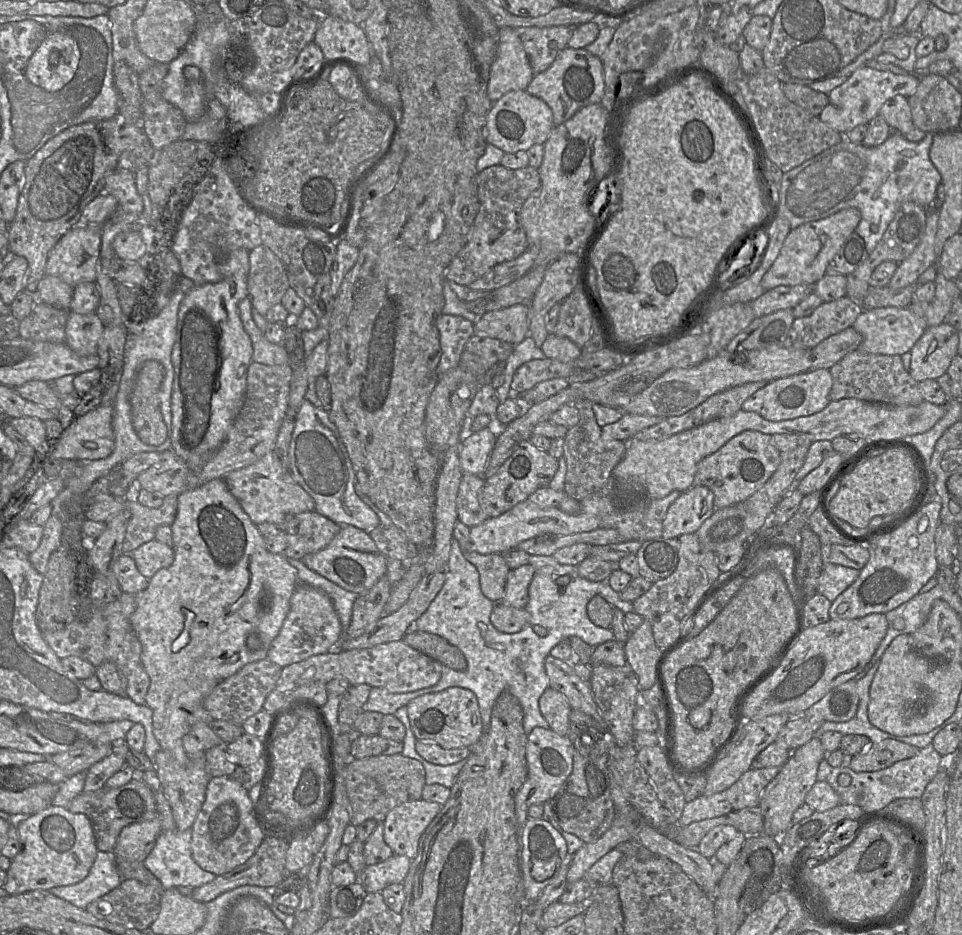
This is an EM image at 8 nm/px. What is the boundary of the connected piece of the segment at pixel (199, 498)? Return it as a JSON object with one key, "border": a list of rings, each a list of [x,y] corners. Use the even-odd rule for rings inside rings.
{"border":[[[213,479],[193,490],[178,495],[176,518],[170,526],[173,537],[174,561],[171,566],[158,570],[150,579],[148,586],[135,595],[136,609],[130,621],[141,644],[141,661],[150,678],[146,703],[153,713],[153,734],[162,750],[168,751],[182,766],[189,765],[190,756],[186,754],[182,738],[197,722],[211,724],[214,720],[204,709],[203,700],[223,680],[231,677],[245,665],[267,658],[272,641],[279,634],[290,610],[290,599],[299,581],[297,570],[290,565],[283,554],[273,554],[265,547],[265,538],[257,526],[243,510],[237,499],[231,494],[224,479]]]}

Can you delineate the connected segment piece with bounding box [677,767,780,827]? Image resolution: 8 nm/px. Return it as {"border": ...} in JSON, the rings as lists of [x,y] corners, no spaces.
{"border":[[[780,767],[750,768],[729,788],[711,795],[701,795],[686,802],[678,826],[725,815],[747,807],[759,806],[766,785],[778,774]]]}

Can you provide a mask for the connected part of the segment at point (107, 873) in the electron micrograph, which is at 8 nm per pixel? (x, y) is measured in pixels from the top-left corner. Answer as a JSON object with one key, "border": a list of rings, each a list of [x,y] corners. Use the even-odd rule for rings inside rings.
{"border":[[[98,851],[88,875],[82,881],[53,887],[49,891],[79,908],[86,909],[89,903],[116,888],[122,880],[113,851]]]}

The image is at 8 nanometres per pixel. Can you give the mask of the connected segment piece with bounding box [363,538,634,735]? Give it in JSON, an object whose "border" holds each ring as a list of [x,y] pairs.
{"border":[[[453,538],[448,559],[448,572],[445,582],[427,610],[415,621],[416,630],[437,634],[447,639],[460,649],[467,661],[467,668],[457,671],[443,666],[440,680],[434,686],[406,693],[391,693],[385,688],[372,687],[364,711],[379,712],[383,715],[394,715],[401,707],[424,694],[443,691],[450,687],[460,687],[471,690],[477,697],[484,731],[488,728],[492,708],[496,699],[503,691],[509,691],[520,702],[523,709],[523,728],[526,735],[535,727],[549,728],[548,722],[539,709],[539,699],[543,692],[550,687],[549,678],[545,671],[545,659],[550,650],[561,641],[567,641],[572,636],[581,638],[592,647],[614,639],[611,628],[602,628],[591,622],[587,615],[587,604],[595,595],[602,596],[612,607],[620,609],[625,614],[634,611],[632,602],[624,601],[620,593],[611,588],[607,581],[594,582],[581,577],[577,565],[564,565],[551,556],[530,555],[529,564],[534,568],[534,576],[528,588],[528,603],[526,610],[529,622],[516,633],[503,633],[497,630],[490,621],[490,615],[495,602],[485,597],[480,588],[480,577],[477,568],[463,556],[458,541]]]}

